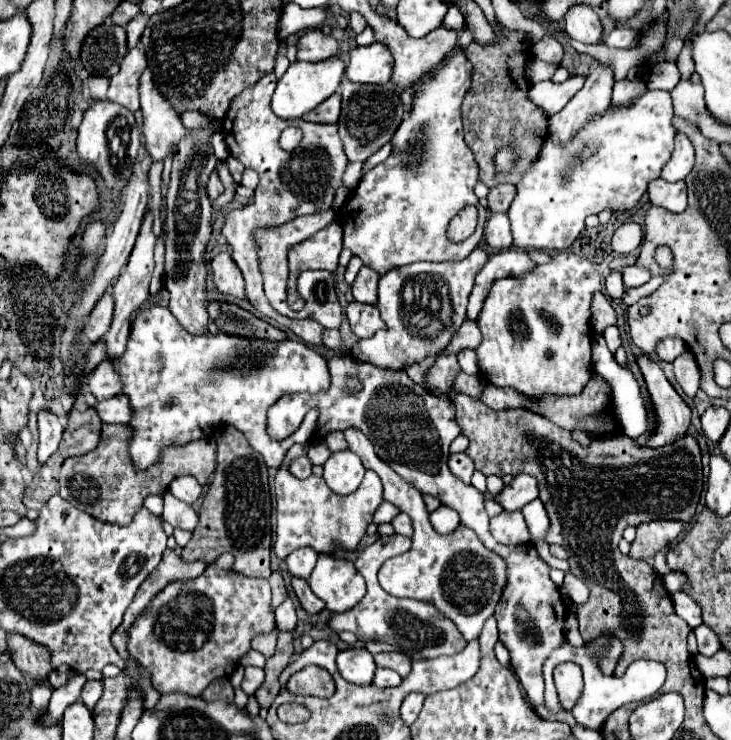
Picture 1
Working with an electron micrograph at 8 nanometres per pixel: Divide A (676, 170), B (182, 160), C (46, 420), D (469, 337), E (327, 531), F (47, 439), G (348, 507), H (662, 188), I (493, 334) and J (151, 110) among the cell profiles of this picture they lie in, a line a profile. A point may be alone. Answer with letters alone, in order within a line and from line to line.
A
B
C F
D
E G
H
I
J

